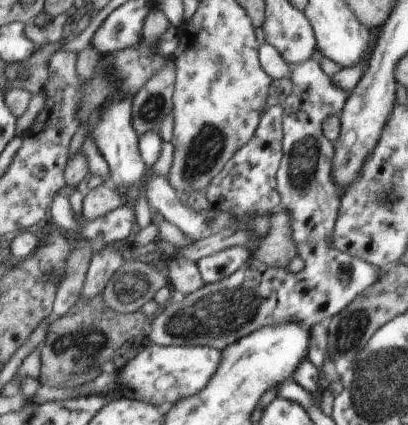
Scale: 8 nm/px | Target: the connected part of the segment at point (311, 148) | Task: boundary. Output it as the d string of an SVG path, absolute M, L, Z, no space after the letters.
M313 58L295 65L289 76L293 83L293 89L282 105L284 134L282 158L277 170L276 181L279 195L281 195L280 206L289 213L289 221L291 221L291 229L293 229L291 235L293 235L299 257L305 261L305 269L300 273L292 273L278 267L264 266L259 259L252 257L229 277L215 283L204 283L201 289L192 294L184 294L183 299L179 299L179 301L170 299L155 314L151 323L151 333L148 337L153 343L160 346L203 345L203 347L221 351L238 339L247 337L262 327L271 327L271 325L279 325L279 323L301 323L303 327L309 329L317 323L328 322L330 318L341 313L359 293L366 291L369 285L373 285L380 278L382 270L365 263L363 259L339 251L333 245L331 230L335 229L342 189L335 183L335 179L331 175L335 147L322 132L323 121L327 117L340 115L349 94L343 89L339 89L331 81L332 77L329 77L321 69L319 61Z

